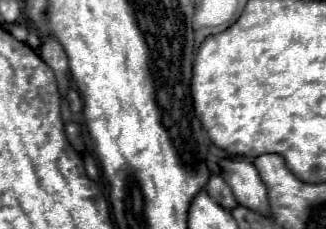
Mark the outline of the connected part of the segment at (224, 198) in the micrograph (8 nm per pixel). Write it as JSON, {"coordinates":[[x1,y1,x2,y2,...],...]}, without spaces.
{"coordinates":[[211,175,205,191,207,191,207,195,209,195,211,199,215,199,221,207,225,207,225,209,229,209,229,211,235,209,235,205,237,205,237,203,235,203,235,197,233,197,229,185,223,181,221,175]]}

